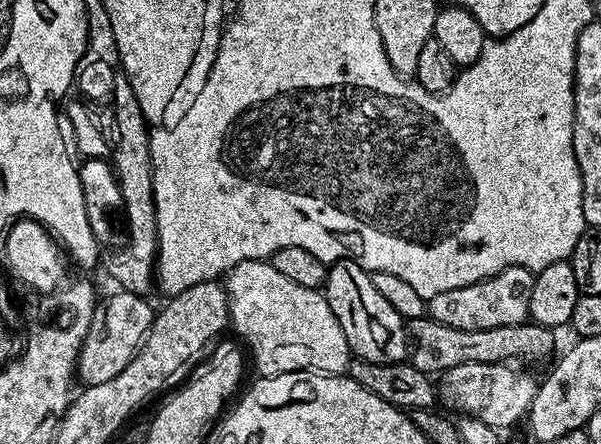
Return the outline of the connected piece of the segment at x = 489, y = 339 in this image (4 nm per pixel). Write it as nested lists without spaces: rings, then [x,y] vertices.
[[[425,317],[413,320],[410,331],[412,367],[427,375],[441,375],[466,363],[492,364],[509,361],[540,361],[554,349],[555,332],[537,323],[525,321],[514,326],[496,326],[486,330],[460,330]]]

